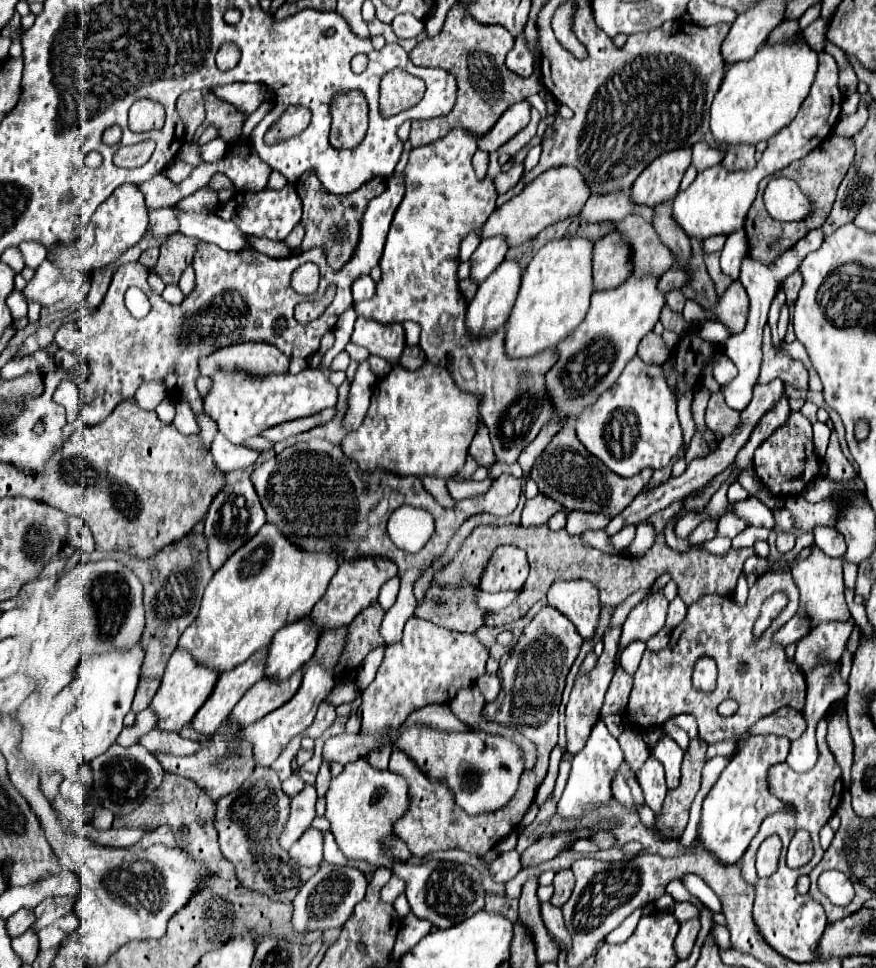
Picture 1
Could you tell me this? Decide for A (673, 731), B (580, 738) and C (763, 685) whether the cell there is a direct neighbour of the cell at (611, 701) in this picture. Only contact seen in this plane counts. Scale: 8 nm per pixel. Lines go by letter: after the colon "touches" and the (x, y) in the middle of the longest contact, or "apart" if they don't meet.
A: apart
B: touches (605, 693)
C: touches (629, 694)

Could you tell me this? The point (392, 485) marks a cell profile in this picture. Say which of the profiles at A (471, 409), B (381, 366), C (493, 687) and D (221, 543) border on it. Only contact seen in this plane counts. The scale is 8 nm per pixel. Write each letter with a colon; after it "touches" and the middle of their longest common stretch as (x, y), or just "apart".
A: touches (406, 476)
B: apart
C: apart
D: touches (259, 499)

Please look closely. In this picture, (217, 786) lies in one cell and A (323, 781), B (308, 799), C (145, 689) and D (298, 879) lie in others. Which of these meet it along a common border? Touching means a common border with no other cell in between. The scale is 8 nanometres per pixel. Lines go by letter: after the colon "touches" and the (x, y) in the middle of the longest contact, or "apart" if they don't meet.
A: apart
B: apart
C: apart
D: touches (240, 786)

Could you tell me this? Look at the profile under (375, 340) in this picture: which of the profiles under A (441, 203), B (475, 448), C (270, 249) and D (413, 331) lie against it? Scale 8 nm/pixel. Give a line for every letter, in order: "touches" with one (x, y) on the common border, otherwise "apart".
A: touches (379, 322)
B: apart
C: apart
D: touches (404, 333)

